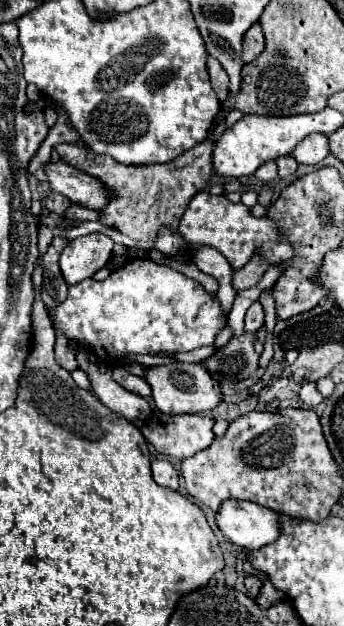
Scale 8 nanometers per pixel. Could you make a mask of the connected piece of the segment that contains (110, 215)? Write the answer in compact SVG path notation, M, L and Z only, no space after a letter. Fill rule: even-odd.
M210 138L206 142L196 144L192 150L180 154L172 162L148 166L126 166L116 162L112 156L92 154L92 150L88 150L82 144L58 144L56 152L66 164L76 166L78 170L90 176L101 178L102 182L114 192L112 202L98 210L101 213L100 221L137 241L154 240L162 224L172 226L176 230L188 202L200 190L206 190L210 186L210 178L214 172L212 166L214 140Z

